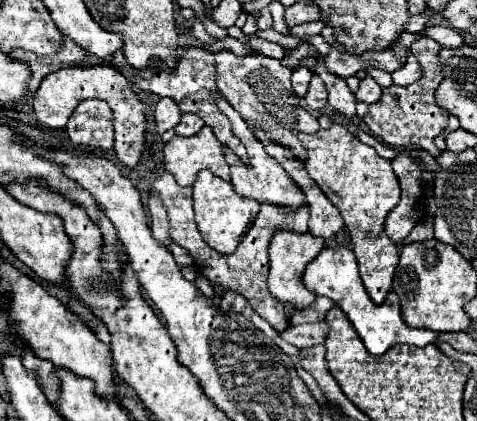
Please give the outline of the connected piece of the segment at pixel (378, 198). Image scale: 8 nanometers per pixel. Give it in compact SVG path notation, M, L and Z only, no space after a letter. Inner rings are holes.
M337 123L311 135L299 133L299 139L307 147L305 167L309 177L341 211L345 227L351 231L351 245L353 253L357 255L363 285L373 303L381 305L391 291L393 273L399 263L399 249L383 229L387 213L399 203L399 181L391 169L391 163L381 159L373 147L363 145L353 133Z

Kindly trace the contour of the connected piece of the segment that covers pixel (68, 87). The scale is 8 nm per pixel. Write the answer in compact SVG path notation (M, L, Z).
M117 51L117 57L113 57L113 67L111 65L91 65L91 67L65 67L59 69L51 75L47 75L33 99L33 109L35 115L41 123L45 123L51 129L63 129L71 117L71 113L77 109L77 105L85 99L105 99L113 111L113 123L117 127L117 135L115 135L115 155L121 163L125 163L127 167L135 167L141 159L143 147L145 147L145 109L137 97L137 93L133 91L133 85L127 79L133 79L133 75L137 75L137 71L127 65L125 57L121 51Z

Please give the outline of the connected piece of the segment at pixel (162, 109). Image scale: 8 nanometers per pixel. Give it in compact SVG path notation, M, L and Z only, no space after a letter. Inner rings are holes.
M163 97L157 101L157 107L155 107L155 123L157 123L157 131L163 135L167 129L173 129L177 127L181 119L181 111L177 107L177 103L169 97Z

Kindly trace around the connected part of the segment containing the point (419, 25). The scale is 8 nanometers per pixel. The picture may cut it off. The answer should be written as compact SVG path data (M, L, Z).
M413 15L407 21L407 25L403 27L403 31L407 31L407 33L419 33L425 27L425 23L427 23L427 17L425 15Z

